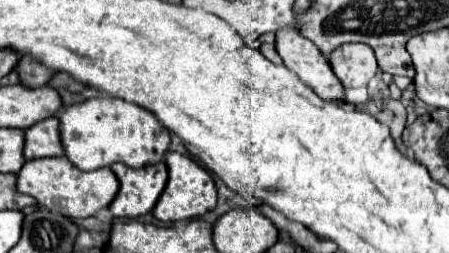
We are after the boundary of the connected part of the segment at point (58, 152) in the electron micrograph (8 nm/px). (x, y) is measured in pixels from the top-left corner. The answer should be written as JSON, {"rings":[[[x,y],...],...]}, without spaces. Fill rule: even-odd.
{"rings":[[[51,116],[37,122],[25,130],[25,160],[45,158],[45,156],[63,156],[63,144],[59,134],[59,118]]]}

